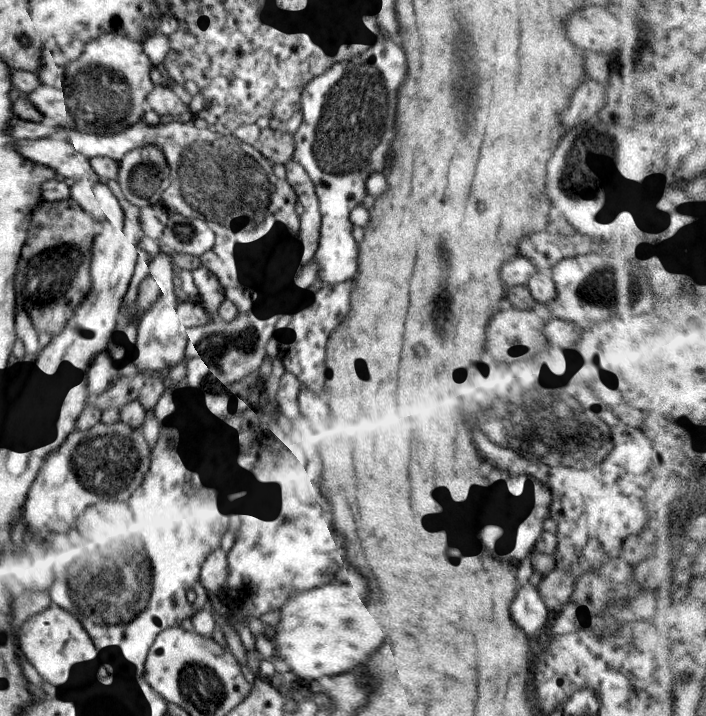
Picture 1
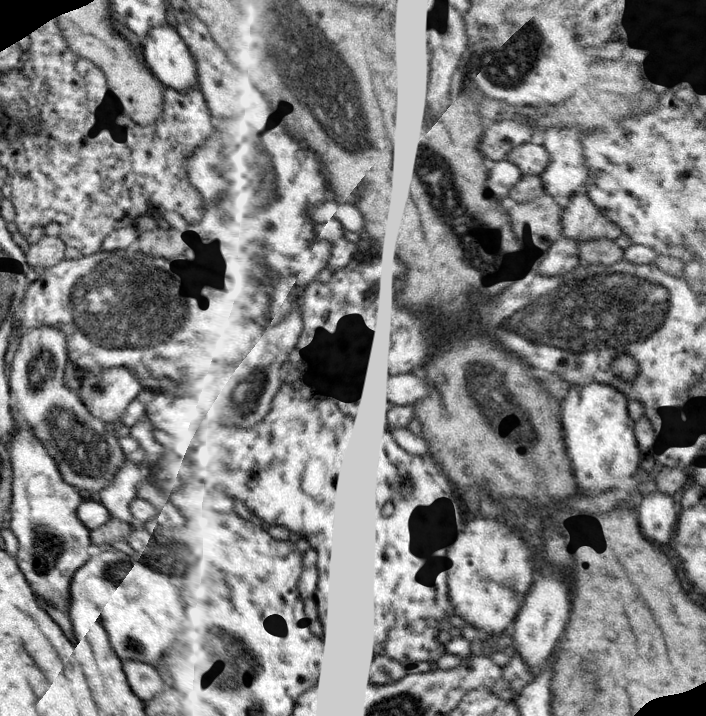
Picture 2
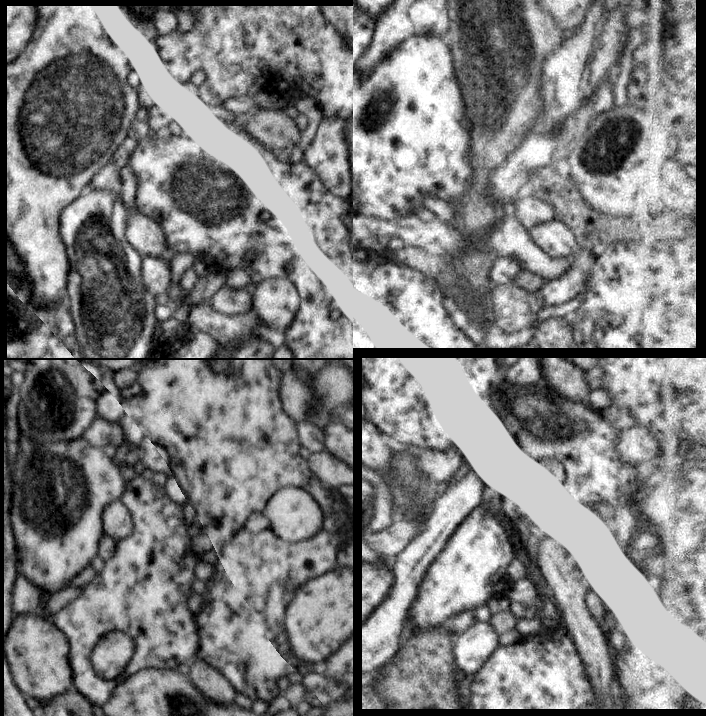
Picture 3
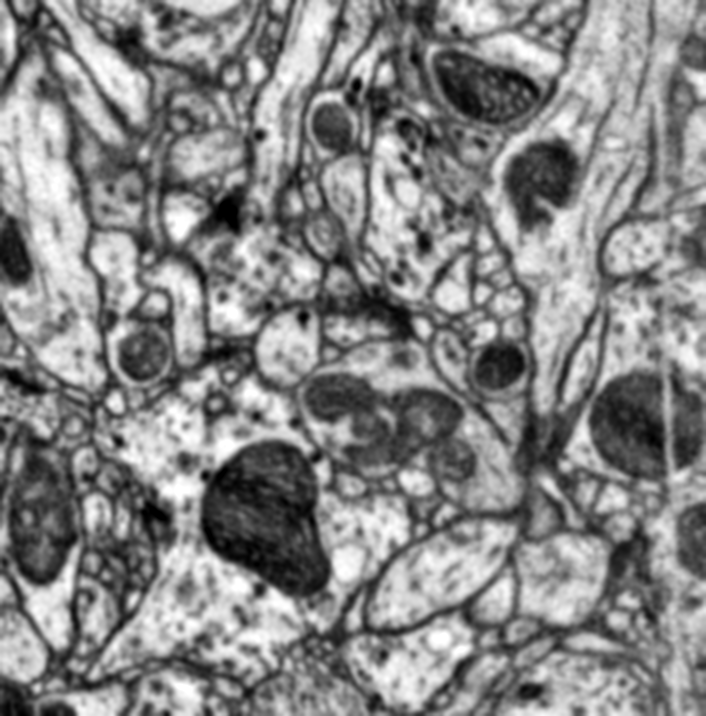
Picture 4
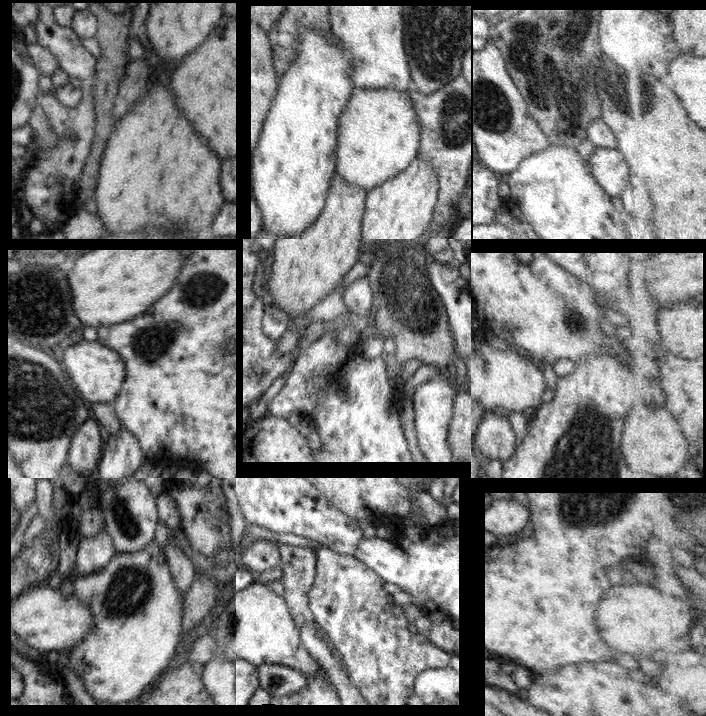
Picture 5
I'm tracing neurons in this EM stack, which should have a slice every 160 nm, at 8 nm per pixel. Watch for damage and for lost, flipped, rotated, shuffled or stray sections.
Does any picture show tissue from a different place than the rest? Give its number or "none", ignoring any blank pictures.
5

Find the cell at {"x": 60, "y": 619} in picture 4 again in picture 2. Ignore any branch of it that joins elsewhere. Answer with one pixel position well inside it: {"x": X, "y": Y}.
{"x": 136, "y": 601}

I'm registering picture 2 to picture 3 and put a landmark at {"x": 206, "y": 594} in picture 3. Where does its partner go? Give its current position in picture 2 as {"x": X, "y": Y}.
{"x": 312, "y": 611}

